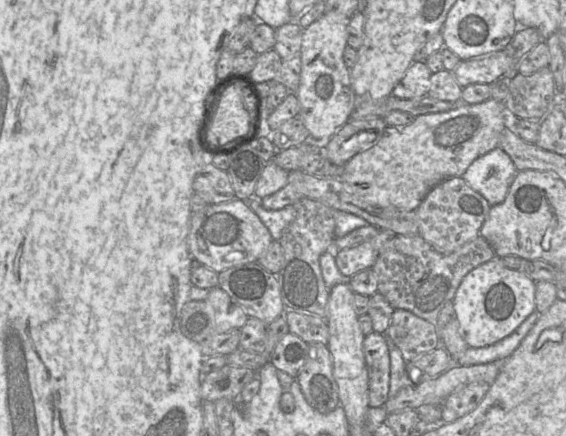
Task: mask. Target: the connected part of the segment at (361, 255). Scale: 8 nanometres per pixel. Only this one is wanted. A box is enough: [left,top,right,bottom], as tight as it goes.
[335,230,395,278]

